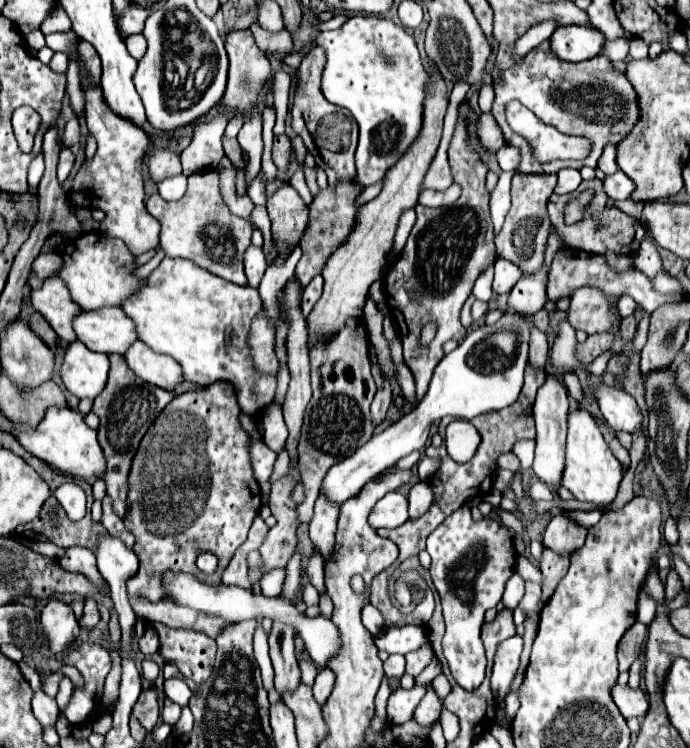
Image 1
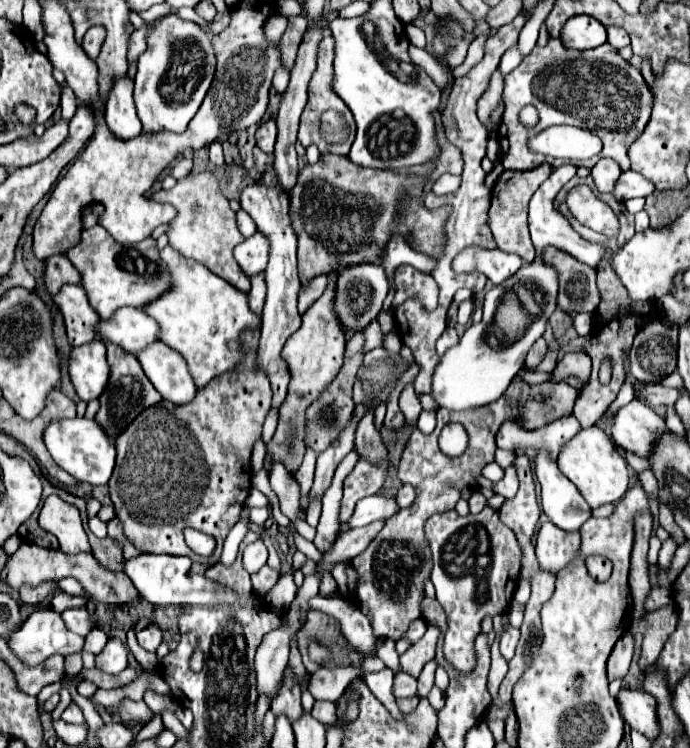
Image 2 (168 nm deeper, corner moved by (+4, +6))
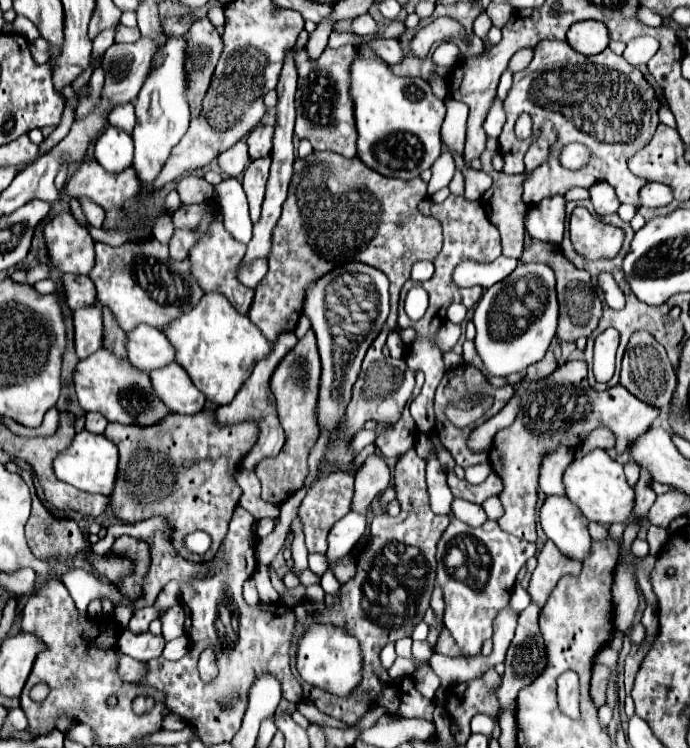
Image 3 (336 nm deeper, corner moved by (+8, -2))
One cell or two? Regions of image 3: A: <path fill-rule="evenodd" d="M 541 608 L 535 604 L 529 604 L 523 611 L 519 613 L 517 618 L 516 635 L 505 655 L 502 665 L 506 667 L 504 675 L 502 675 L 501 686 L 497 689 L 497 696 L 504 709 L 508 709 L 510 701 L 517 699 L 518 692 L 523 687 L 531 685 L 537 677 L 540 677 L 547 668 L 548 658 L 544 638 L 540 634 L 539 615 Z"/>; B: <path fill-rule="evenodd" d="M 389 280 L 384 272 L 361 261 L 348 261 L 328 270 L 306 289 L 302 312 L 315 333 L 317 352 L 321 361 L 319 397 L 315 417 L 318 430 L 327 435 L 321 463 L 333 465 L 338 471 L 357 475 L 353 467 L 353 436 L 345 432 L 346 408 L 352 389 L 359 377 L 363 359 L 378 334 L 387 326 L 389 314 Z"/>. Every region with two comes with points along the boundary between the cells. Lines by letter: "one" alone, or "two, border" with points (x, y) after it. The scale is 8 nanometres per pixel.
A: one
B: one

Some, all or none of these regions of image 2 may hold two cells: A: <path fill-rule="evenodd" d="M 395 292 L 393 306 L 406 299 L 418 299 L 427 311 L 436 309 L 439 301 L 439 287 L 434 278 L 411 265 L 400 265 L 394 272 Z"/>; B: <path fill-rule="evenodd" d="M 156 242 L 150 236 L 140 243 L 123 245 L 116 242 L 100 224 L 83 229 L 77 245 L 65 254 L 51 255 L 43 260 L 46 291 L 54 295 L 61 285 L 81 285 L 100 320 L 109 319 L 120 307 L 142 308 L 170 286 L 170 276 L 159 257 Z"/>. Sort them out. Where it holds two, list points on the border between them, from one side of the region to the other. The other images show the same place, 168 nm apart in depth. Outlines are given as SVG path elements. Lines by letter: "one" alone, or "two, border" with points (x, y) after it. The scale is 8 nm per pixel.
A: one
B: two, border (65, 253), (65, 256), (80, 277), (79, 284)

